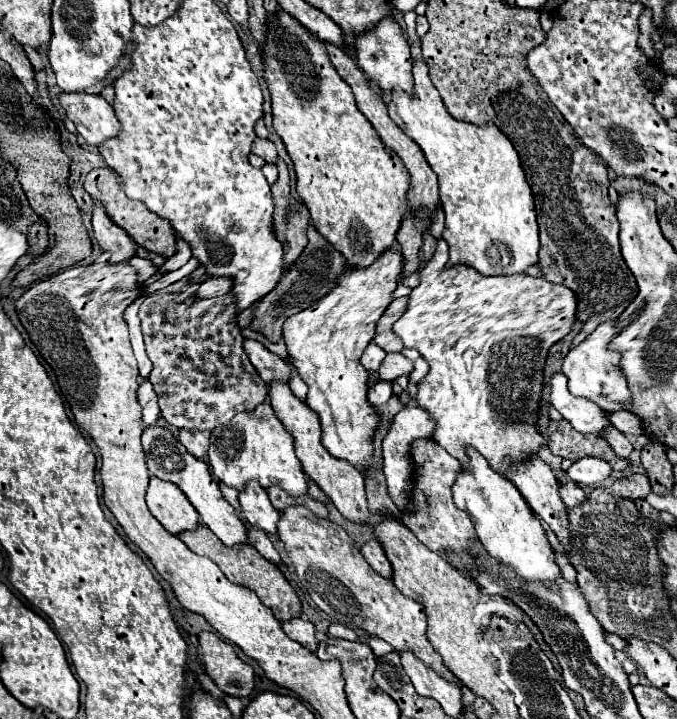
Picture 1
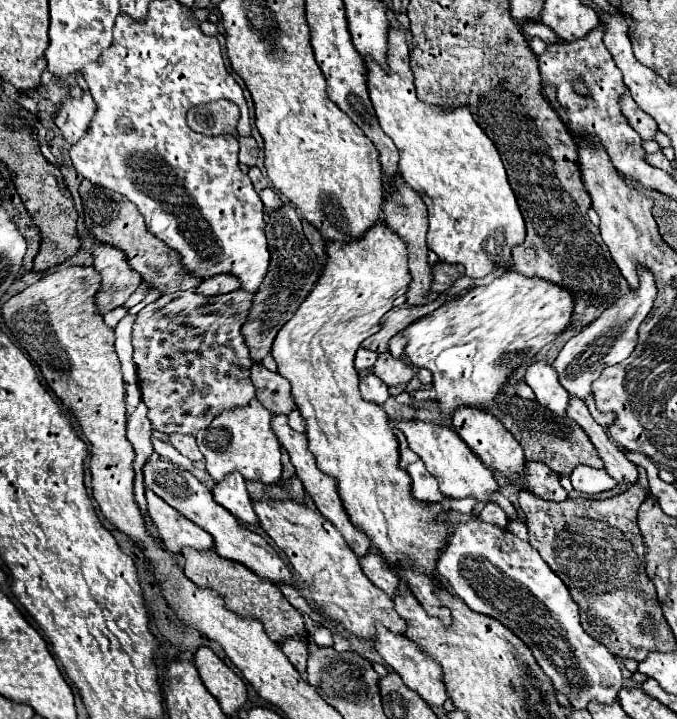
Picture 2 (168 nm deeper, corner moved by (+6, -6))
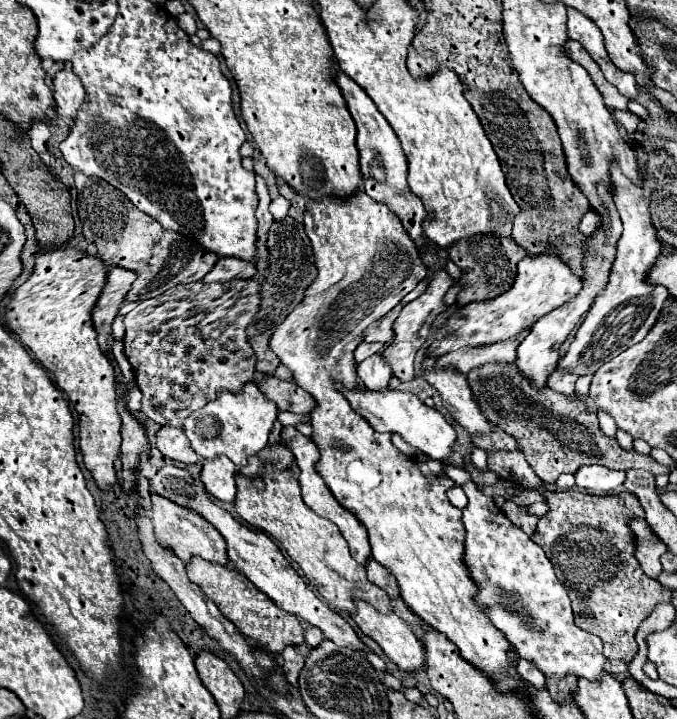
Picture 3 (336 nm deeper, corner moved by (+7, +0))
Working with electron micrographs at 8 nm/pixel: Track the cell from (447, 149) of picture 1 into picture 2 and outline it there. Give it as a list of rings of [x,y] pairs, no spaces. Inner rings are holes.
[[[390,28],[388,46],[390,72],[384,72],[378,64],[374,64],[374,60],[368,60],[368,90],[382,130],[394,140],[396,148],[400,150],[398,172],[424,198],[428,206],[428,248],[438,254],[440,262],[462,264],[466,268],[466,276],[484,278],[486,274],[496,270],[498,264],[508,264],[512,260],[512,248],[522,244],[526,236],[524,218],[518,208],[518,200],[508,184],[502,158],[492,140],[474,122],[468,108],[442,112],[442,108],[432,108],[416,98],[414,72],[410,68],[410,50],[406,46],[402,30]]]

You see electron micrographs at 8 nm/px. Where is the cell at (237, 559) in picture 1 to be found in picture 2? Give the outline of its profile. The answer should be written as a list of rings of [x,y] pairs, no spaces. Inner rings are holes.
[[[184,548],[180,554],[184,558],[184,574],[192,582],[196,582],[198,586],[214,588],[226,600],[226,606],[230,610],[238,612],[240,616],[258,618],[264,624],[266,634],[274,642],[280,642],[284,638],[298,636],[298,634],[304,632],[304,622],[302,622],[300,612],[282,596],[282,592],[278,590],[278,586],[274,582],[262,580],[260,576],[250,572],[250,568],[246,568],[242,564],[236,564],[232,560],[226,560],[226,558],[218,556],[214,550],[198,552],[194,548]]]

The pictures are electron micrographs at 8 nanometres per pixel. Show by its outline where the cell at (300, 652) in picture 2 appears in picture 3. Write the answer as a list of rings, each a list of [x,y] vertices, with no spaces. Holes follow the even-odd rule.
[[[287,646],[285,650],[283,650],[283,674],[285,674],[285,680],[293,686],[293,688],[297,688],[297,676],[299,676],[299,672],[301,672],[301,668],[303,668],[303,662],[305,662],[305,658],[301,656],[301,654],[297,654],[297,650],[295,650],[295,646]]]

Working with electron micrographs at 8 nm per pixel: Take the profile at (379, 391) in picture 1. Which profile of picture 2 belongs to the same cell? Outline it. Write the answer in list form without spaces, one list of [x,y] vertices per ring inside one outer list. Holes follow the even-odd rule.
[[[374,374],[360,378],[360,392],[366,402],[374,402],[374,404],[384,404],[390,396],[388,386]]]

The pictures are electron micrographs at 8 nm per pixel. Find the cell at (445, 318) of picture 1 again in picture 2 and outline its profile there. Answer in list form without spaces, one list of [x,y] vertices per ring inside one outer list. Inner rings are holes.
[[[508,272],[502,278],[496,278],[488,286],[472,288],[464,296],[456,300],[444,302],[438,310],[432,314],[412,322],[408,328],[402,330],[402,336],[406,338],[404,356],[410,360],[416,368],[426,368],[432,372],[432,398],[440,406],[442,420],[452,420],[452,414],[456,408],[480,408],[488,410],[496,396],[502,394],[502,388],[506,386],[510,374],[526,364],[536,352],[540,352],[542,346],[556,340],[562,330],[570,326],[572,320],[572,296],[568,290],[540,278],[526,278],[518,272]]]

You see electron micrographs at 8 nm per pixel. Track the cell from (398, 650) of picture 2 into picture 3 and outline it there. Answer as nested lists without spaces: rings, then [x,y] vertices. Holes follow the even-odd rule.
[[[355,600],[355,612],[351,614],[351,618],[355,620],[355,624],[361,628],[361,632],[369,638],[373,638],[381,648],[383,652],[387,654],[387,658],[391,662],[395,662],[401,670],[405,672],[415,672],[423,666],[423,660],[425,660],[425,652],[423,652],[423,644],[417,640],[415,632],[407,626],[405,620],[401,620],[397,614],[389,612],[389,614],[381,614],[379,610],[375,610],[369,602],[365,600]]]

